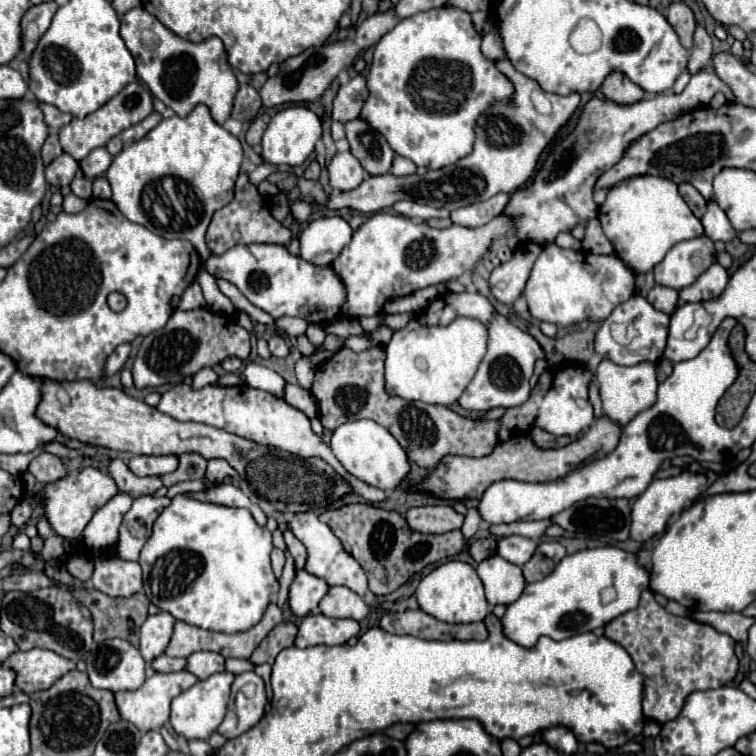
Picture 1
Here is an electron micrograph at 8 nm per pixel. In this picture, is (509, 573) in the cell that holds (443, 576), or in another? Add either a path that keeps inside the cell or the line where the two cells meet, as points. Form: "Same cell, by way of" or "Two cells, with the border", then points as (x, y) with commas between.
Two cells, with the border (476, 568), (479, 578), (483, 581), (485, 596), (491, 608)

